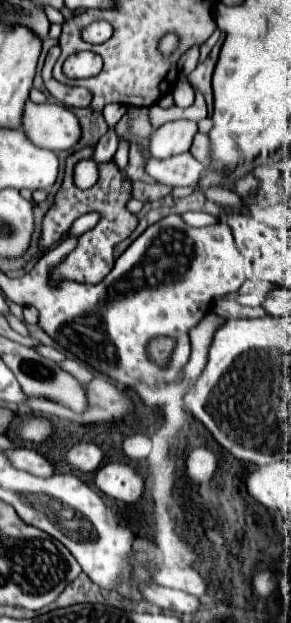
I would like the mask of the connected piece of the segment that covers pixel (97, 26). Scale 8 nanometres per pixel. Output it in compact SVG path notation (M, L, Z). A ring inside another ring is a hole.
M96 21L82 31L82 37L88 43L104 43L106 39L110 39L110 35L112 35L112 27L106 21Z

